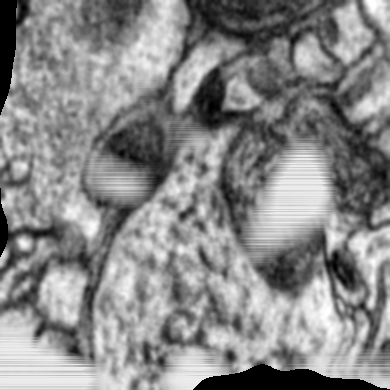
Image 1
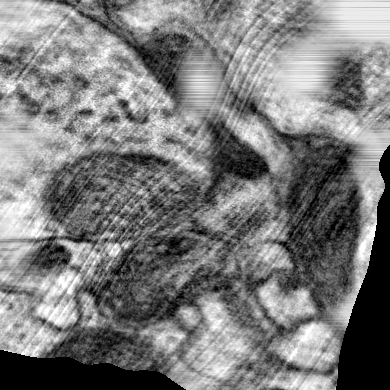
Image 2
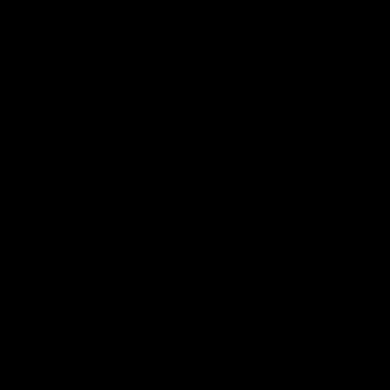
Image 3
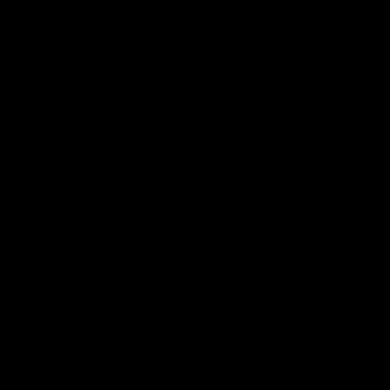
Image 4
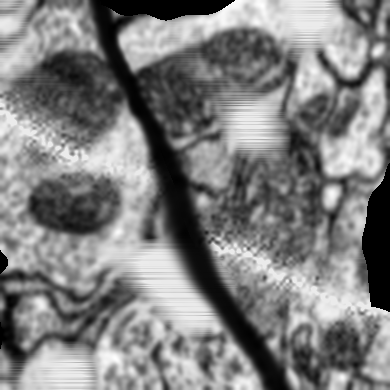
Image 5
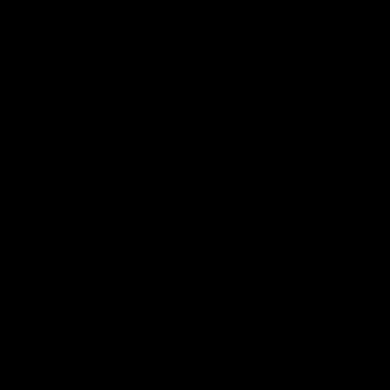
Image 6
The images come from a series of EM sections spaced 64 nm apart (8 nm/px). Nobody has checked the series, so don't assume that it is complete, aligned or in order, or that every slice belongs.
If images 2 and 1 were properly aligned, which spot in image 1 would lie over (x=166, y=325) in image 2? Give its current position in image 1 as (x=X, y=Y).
(x=388, y=140)

